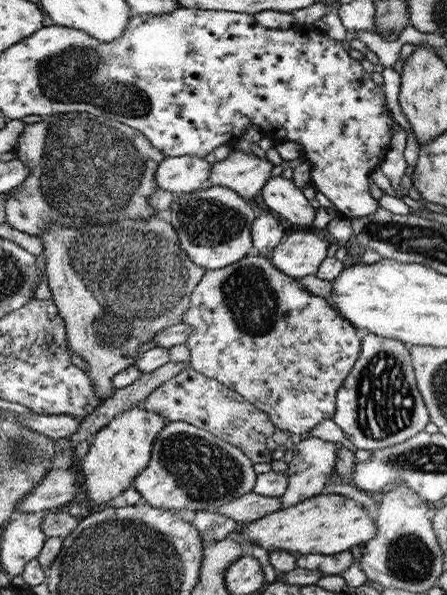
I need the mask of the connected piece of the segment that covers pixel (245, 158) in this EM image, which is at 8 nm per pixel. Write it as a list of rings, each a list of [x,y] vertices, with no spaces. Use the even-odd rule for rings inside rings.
[[[239,150],[230,152],[228,157],[222,161],[216,161],[211,168],[208,183],[206,186],[225,186],[235,190],[246,200],[252,202],[252,199],[258,194],[262,187],[268,182],[272,176],[272,168],[274,165],[266,158],[262,159],[253,153],[242,153]]]

